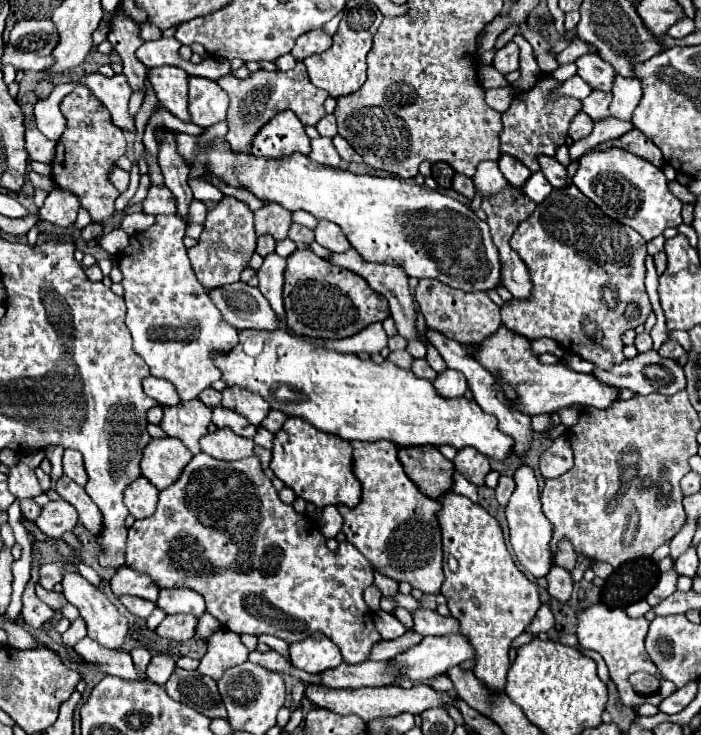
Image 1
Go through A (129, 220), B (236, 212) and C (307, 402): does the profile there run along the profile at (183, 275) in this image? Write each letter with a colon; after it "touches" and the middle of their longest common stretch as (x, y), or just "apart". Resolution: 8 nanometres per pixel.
A: touches (146, 228)
B: touches (194, 271)
C: touches (221, 353)

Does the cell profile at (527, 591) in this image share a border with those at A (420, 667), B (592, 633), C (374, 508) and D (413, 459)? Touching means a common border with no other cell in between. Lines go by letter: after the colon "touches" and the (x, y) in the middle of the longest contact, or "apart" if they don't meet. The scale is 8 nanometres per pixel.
A: touches (468, 643)
B: apart
C: touches (441, 544)
D: touches (443, 493)

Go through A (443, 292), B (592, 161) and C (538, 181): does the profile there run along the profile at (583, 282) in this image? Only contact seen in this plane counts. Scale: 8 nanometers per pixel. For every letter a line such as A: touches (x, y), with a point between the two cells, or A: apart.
A: touches (500, 316)
B: touches (605, 213)
C: touches (546, 196)

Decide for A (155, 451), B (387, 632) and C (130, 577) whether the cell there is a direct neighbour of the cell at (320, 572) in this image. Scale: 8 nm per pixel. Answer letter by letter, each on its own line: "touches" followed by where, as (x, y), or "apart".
A: touches (179, 475)
B: touches (375, 627)
C: touches (143, 573)

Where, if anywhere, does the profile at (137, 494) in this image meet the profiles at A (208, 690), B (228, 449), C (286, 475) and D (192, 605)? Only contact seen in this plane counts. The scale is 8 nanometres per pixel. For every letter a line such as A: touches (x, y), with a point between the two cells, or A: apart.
A: apart
B: apart
C: apart
D: apart

